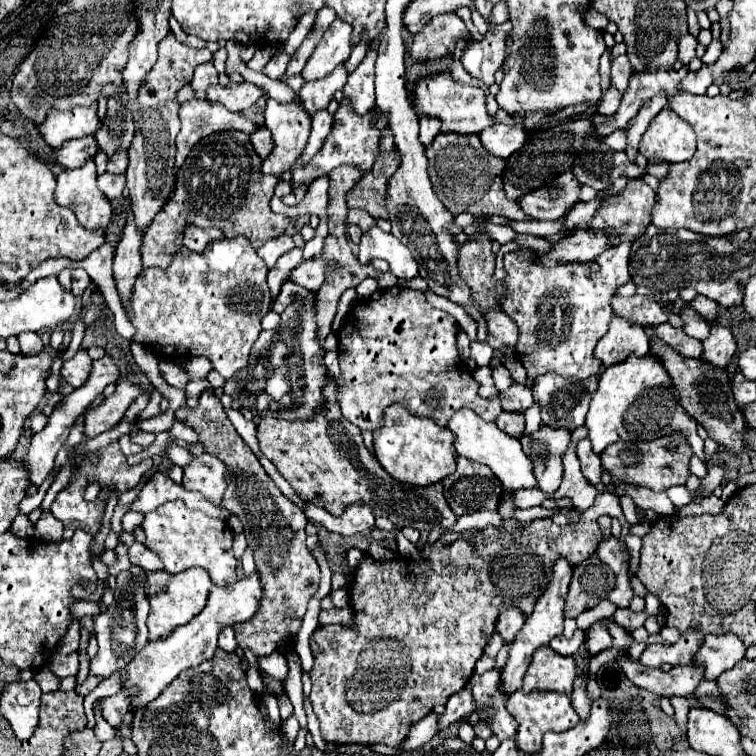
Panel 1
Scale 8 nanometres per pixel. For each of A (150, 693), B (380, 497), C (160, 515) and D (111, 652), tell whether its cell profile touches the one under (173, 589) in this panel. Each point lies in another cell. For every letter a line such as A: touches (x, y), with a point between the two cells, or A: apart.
A: touches (187, 621)
B: apart
C: touches (190, 568)
D: touches (149, 607)

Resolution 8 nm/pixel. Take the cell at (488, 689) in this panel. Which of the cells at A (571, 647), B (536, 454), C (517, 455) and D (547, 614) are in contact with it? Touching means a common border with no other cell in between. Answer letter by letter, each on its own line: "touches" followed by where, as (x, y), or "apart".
A: apart
B: apart
C: apart
D: touches (501, 684)

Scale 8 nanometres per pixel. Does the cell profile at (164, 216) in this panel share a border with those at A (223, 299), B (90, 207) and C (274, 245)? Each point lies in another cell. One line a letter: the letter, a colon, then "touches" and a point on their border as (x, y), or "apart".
A: touches (168, 264)
B: apart
C: touches (272, 237)

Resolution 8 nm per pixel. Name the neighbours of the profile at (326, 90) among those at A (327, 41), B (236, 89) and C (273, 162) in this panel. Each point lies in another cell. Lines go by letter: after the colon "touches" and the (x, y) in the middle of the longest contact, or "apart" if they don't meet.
A: touches (325, 75)
B: apart
C: touches (304, 107)

